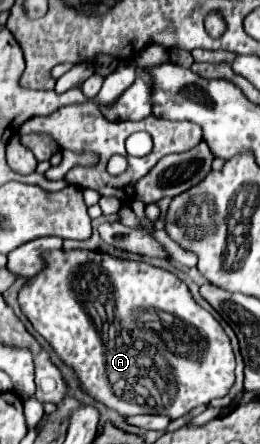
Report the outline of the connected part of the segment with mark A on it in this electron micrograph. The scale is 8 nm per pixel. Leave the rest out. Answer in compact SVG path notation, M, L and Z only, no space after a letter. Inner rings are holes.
M60 250L60 252L50 252L46 254L48 266L46 270L42 270L42 274L36 274L18 294L22 312L28 316L28 320L32 322L32 326L38 330L38 334L42 334L52 348L56 350L56 354L62 358L64 364L72 366L74 372L78 374L82 388L94 396L98 402L118 410L124 416L136 416L136 414L162 414L168 418L180 418L186 412L194 410L196 406L210 402L214 398L222 398L228 394L230 386L234 384L234 354L232 354L232 346L230 346L230 338L226 336L226 332L222 330L222 326L214 320L214 316L210 312L206 312L204 308L200 308L192 294L188 292L186 284L180 282L172 272L150 266L146 262L130 262L130 260L118 260L114 256L108 254L100 254L100 252L88 252L88 250Z

